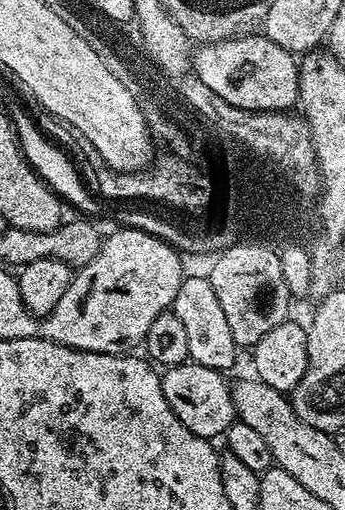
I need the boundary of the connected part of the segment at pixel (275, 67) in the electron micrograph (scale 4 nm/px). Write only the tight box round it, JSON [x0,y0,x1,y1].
[191,34,298,112]

